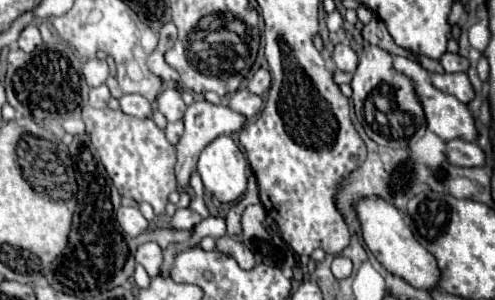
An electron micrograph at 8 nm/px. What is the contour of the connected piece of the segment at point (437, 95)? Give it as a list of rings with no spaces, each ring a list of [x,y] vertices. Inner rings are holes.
[[[395,57],[393,61],[395,69],[405,73],[407,77],[413,79],[413,85],[415,85],[415,91],[425,107],[425,117],[427,117],[427,129],[437,133],[443,141],[453,141],[453,139],[465,139],[465,141],[477,141],[479,133],[477,133],[477,127],[475,127],[475,119],[471,115],[471,111],[467,109],[467,105],[463,105],[461,101],[457,101],[453,95],[447,95],[447,93],[441,93],[439,89],[435,89],[427,79],[429,79],[429,73],[413,59],[407,59],[407,57]]]

